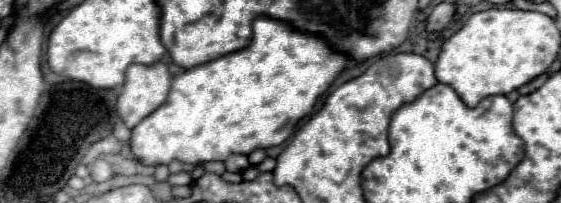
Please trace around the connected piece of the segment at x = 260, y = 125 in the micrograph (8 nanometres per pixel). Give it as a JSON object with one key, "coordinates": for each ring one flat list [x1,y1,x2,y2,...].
{"coordinates":[[261,16,253,22,253,40,247,48,185,70,173,78,167,102,131,130,131,154,145,166,167,166,173,160,199,164,225,160,229,154,247,156,257,148,267,150,279,146,291,136,295,124,313,110,317,98,331,86,347,62,347,56,335,54,321,38,297,32,285,22]]}

